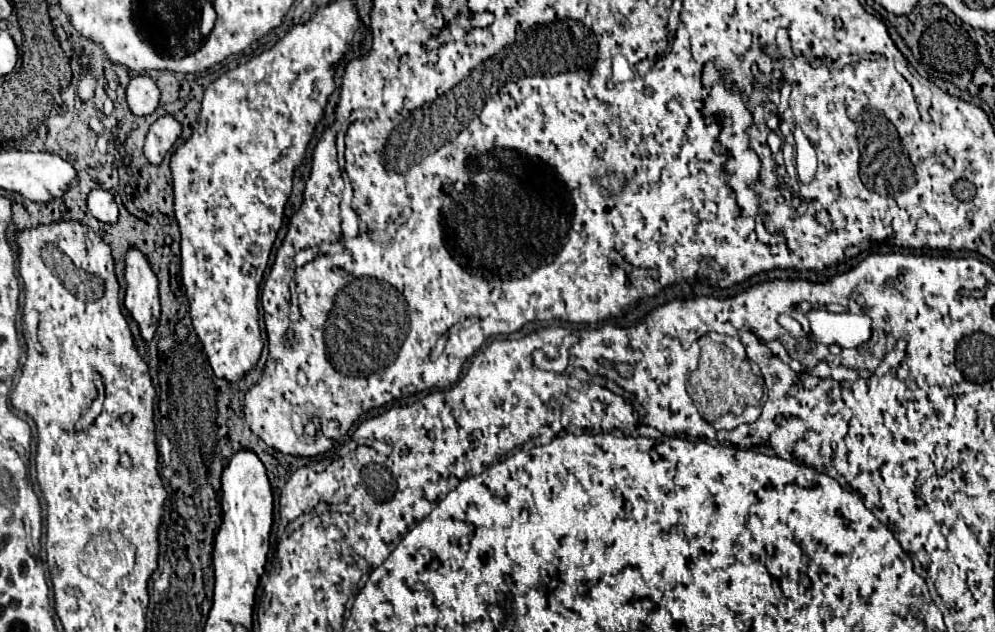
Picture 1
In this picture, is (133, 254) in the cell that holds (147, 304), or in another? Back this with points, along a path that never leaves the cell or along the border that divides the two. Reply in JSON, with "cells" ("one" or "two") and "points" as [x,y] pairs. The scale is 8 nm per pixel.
{"cells":"one","points":[[145,274]]}

